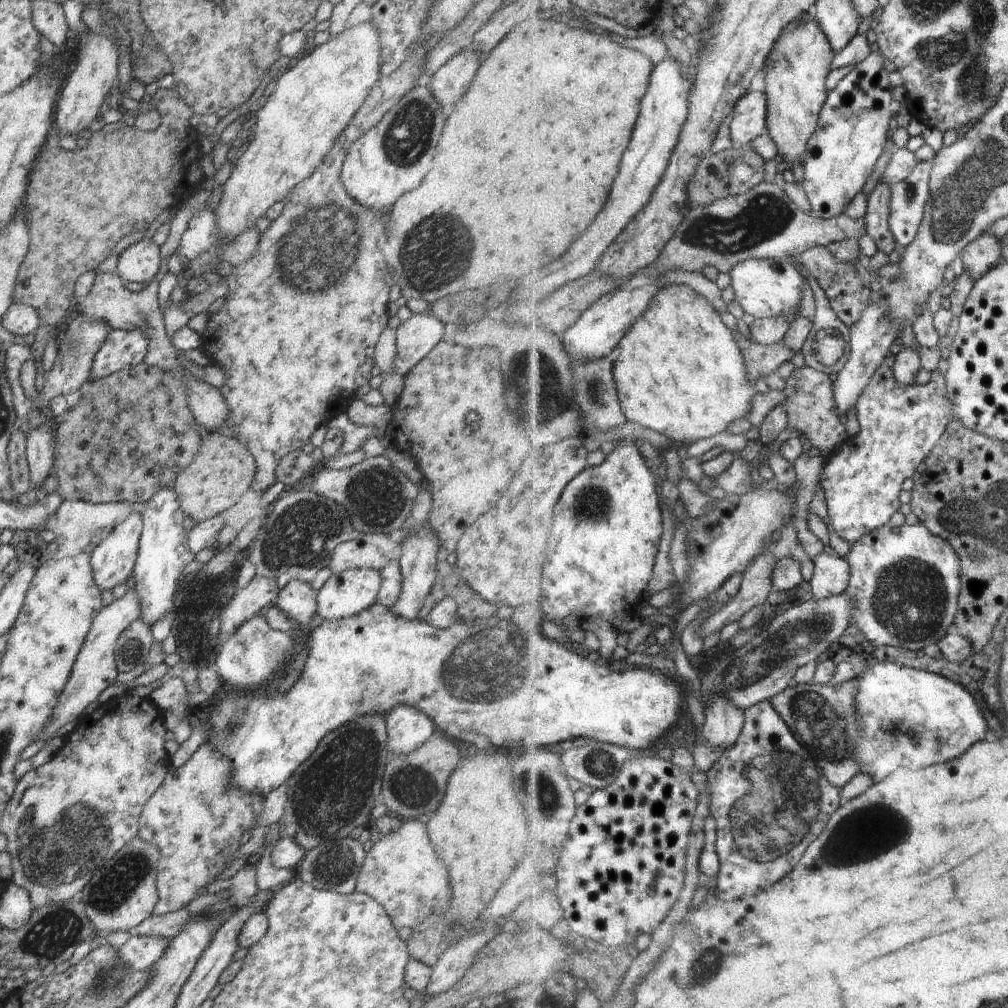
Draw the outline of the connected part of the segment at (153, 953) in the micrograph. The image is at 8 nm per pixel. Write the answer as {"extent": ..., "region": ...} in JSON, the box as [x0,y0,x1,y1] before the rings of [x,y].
{"extent":[118,936,170,972],"region":[[[136,936],[130,938],[126,944],[122,944],[118,950],[118,960],[128,966],[126,970],[142,972],[150,968],[159,958],[164,956],[166,948],[170,946],[170,939]]]}

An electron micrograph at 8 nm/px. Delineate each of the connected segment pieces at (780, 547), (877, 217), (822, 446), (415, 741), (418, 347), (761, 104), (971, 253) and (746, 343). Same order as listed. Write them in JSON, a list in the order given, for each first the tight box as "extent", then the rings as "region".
[{"extent":[767,517,815,582],"region":[[[794,517],[788,520],[788,524],[780,530],[778,540],[768,543],[767,550],[772,552],[778,560],[791,556],[799,561],[804,580],[810,582],[815,574],[814,561],[800,542],[794,520]]]},{"extent":[866,180,898,254],"region":[[[880,180],[870,195],[870,212],[866,217],[867,234],[875,240],[879,250],[886,254],[892,254],[898,243],[890,224],[892,195],[892,186]]]},{"extent":[783,366,850,456],"region":[[[805,366],[795,369],[784,390],[786,400],[783,402],[783,408],[788,415],[788,429],[792,428],[793,432],[799,433],[800,436],[807,436],[824,456],[834,454],[850,438],[847,424],[840,420],[841,412],[836,402],[834,384],[829,374]]]},{"extent":[386,706,436,756],"region":[[[396,706],[386,716],[388,750],[392,756],[406,756],[418,750],[436,733],[432,720],[414,706]]]},{"extent":[389,312,445,375],"region":[[[428,312],[413,315],[400,323],[396,331],[396,362],[389,374],[407,375],[416,364],[442,341],[445,324]]]},{"extent":[726,91,768,147],"region":[[[765,91],[748,93],[737,104],[727,125],[726,134],[734,142],[734,146],[746,147],[752,140],[768,132],[768,114],[768,96]]]},{"extent":[963,232,1004,281],"region":[[[986,232],[984,236],[980,236],[978,240],[974,240],[974,243],[965,248],[963,254],[965,269],[970,271],[976,281],[982,278],[986,272],[1004,262],[1002,239]]]},{"extent":[735,330,796,388],"region":[[[739,330],[735,332],[735,336],[746,356],[746,364],[748,364],[748,372],[750,372],[754,388],[760,376],[766,378],[774,372],[780,372],[781,367],[788,361],[794,360],[796,356],[786,341],[774,346],[764,346],[746,339]]]}]

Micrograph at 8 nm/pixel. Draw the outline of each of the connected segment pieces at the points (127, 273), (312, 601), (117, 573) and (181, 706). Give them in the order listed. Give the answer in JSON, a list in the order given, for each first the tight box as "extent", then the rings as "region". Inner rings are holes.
[{"extent":[117,240,160,284],"region":[[[153,240],[131,244],[118,258],[117,275],[125,282],[149,284],[160,272],[160,249]]]},{"extent":[272,580,318,628],"region":[[[291,580],[278,592],[272,605],[282,610],[291,622],[309,628],[317,613],[316,596],[318,596],[317,591],[309,584]]]},{"extent":[90,513,143,592],"region":[[[134,513],[122,524],[108,531],[103,543],[94,548],[90,566],[100,592],[112,590],[134,574],[143,529],[141,516]]]},{"extent":[149,677,189,716],"region":[[[173,677],[165,680],[163,685],[154,689],[149,698],[161,709],[166,709],[174,716],[186,716],[189,693],[183,679]]]}]

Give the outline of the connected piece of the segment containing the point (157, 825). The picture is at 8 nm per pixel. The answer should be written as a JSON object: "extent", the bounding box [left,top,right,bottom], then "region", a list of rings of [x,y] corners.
{"extent":[138,741,266,915],"region":[[[207,741],[199,746],[184,765],[172,767],[167,772],[162,786],[148,799],[139,816],[138,835],[160,852],[155,878],[158,902],[154,907],[154,915],[184,909],[194,898],[203,894],[204,887],[220,878],[220,874],[233,862],[234,853],[243,845],[242,834],[257,826],[264,800],[266,796],[246,794],[244,790],[231,786],[230,762]]]}

